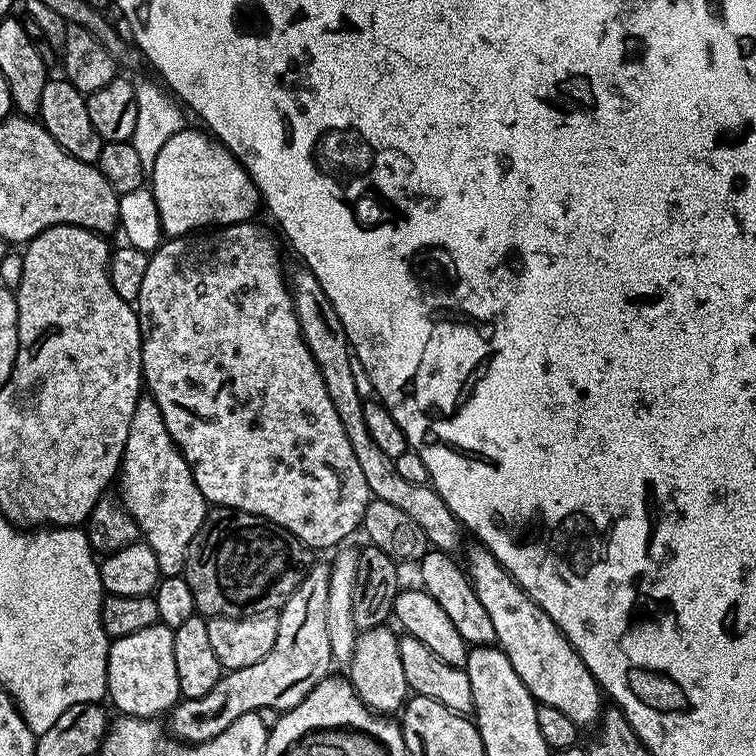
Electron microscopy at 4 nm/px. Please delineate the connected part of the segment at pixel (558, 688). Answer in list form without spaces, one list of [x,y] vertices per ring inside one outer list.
[[[483,546],[475,547],[468,552],[468,579],[482,606],[486,606],[490,622],[494,622],[496,644],[506,654],[506,658],[510,658],[514,674],[522,678],[522,686],[530,690],[537,705],[554,706],[554,710],[566,714],[566,718],[570,718],[577,729],[584,730],[587,724],[595,725],[602,715],[602,689],[572,643],[560,633],[560,627],[528,597],[526,590],[514,582],[514,578],[501,566],[498,558],[494,558],[494,554],[490,554]]]

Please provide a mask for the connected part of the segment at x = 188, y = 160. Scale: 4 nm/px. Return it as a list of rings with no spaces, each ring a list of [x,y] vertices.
[[[185,126],[181,132],[174,134],[162,150],[158,150],[158,158],[150,169],[150,187],[154,194],[154,202],[158,202],[158,218],[162,218],[162,230],[165,237],[186,236],[213,226],[243,224],[251,221],[256,207],[261,207],[260,192],[250,178],[250,174],[241,166],[236,157],[213,138],[207,131]]]

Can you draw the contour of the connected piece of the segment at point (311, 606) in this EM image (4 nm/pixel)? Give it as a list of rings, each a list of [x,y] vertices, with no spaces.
[[[316,562],[308,569],[298,590],[294,590],[292,597],[279,609],[276,621],[278,638],[262,662],[225,671],[210,694],[202,694],[202,698],[181,699],[177,703],[170,713],[172,721],[166,724],[167,731],[177,741],[191,746],[218,738],[226,726],[242,718],[242,714],[256,712],[260,706],[272,706],[279,712],[287,712],[298,706],[298,702],[314,690],[316,683],[329,675],[331,668],[328,667],[334,664],[330,637],[326,634],[326,594],[330,594],[331,573],[327,563]]]

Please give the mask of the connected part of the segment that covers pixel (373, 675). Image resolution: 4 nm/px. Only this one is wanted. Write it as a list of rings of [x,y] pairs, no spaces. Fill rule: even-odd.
[[[388,626],[363,629],[356,637],[354,658],[347,667],[346,676],[352,681],[352,689],[358,694],[358,698],[362,698],[362,702],[373,712],[399,713],[410,696],[406,673],[402,671],[400,636],[392,633]]]

